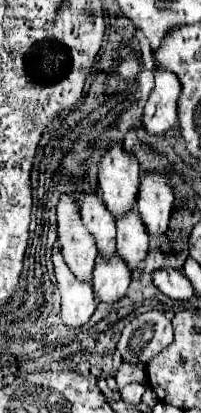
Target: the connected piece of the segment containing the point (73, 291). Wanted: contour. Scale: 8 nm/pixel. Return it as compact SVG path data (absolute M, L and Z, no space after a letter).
M57 242L51 252L51 262L59 284L63 322L69 328L81 328L89 322L91 314L95 312L95 296L93 296L91 282L81 282L75 278L75 274L67 268L67 262L63 260L63 254Z

